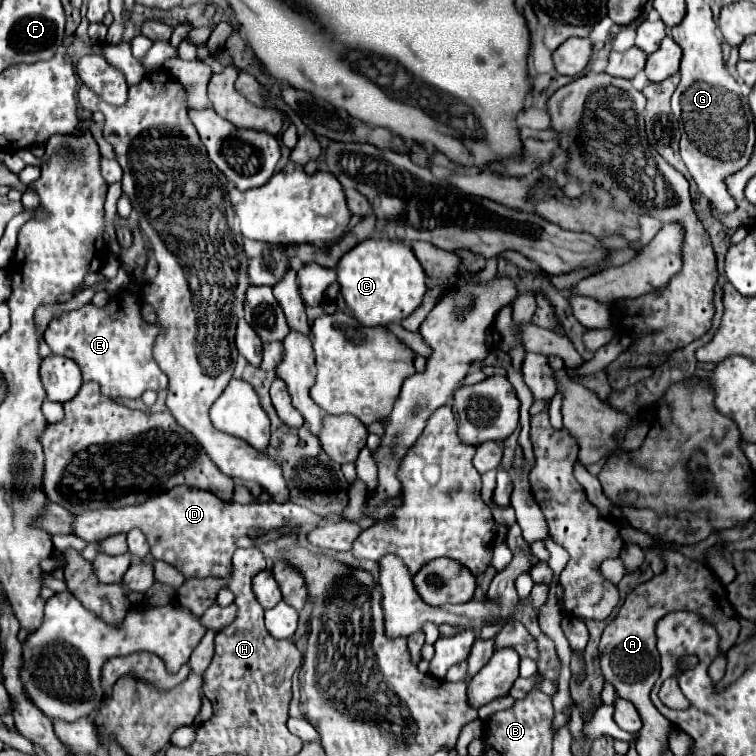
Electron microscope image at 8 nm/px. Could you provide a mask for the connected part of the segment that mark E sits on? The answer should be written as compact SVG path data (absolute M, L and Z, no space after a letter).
M122 290L114 296L110 296L110 300L104 308L98 308L92 302L88 302L80 310L72 310L74 314L64 314L58 318L58 322L52 322L46 330L46 342L52 350L52 354L66 356L66 358L74 360L82 370L84 382L96 382L100 386L100 392L106 398L112 398L112 400L140 398L146 390L160 392L168 386L168 378L156 366L156 360L152 356L152 346L154 346L154 340L158 334L158 326L144 322L142 314L140 314L140 306L142 306L140 294L134 294L130 290Z

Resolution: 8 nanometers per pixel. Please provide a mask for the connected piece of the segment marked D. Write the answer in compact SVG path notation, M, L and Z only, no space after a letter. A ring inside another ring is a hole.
M176 486L140 506L102 508L78 514L74 520L74 534L86 542L98 542L108 536L138 528L144 532L152 548L152 556L156 560L168 562L186 578L228 578L228 574L232 574L232 554L236 550L236 538L248 536L248 530L268 532L282 526L318 526L320 522L322 516L294 502L236 504L224 502L208 490Z

